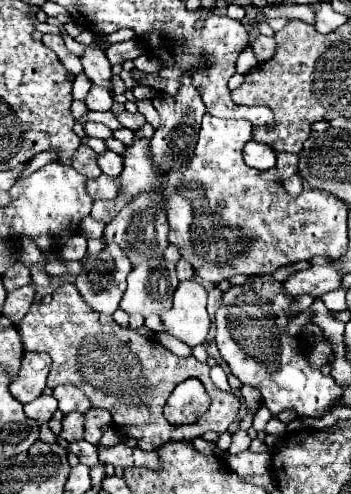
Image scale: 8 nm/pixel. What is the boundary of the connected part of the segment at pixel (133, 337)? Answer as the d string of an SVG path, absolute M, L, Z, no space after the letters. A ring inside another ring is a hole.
M73 284L59 286L53 292L53 302L48 305L34 302L25 314L25 318L19 322L17 330L23 338L23 350L25 352L47 352L51 356L51 370L47 376L49 388L55 388L59 384L79 386L89 396L93 406L107 408L111 412L119 434L137 438L139 448L159 448L159 446L173 442L173 440L193 440L193 438L203 436L207 430L225 432L239 412L239 398L235 394L219 390L211 382L209 364L199 362L193 356L179 358L171 350L167 350L163 344L159 344L157 340L145 338L139 332L135 332L133 328L119 326L113 318L95 312L93 308L89 308L89 304L79 294L77 286L73 286ZM187 378L199 378L203 382L203 386L207 388L207 394L211 398L211 406L197 422L190 425L173 426L165 420L163 406L165 406L165 400L169 398L169 394L173 392L173 388Z

